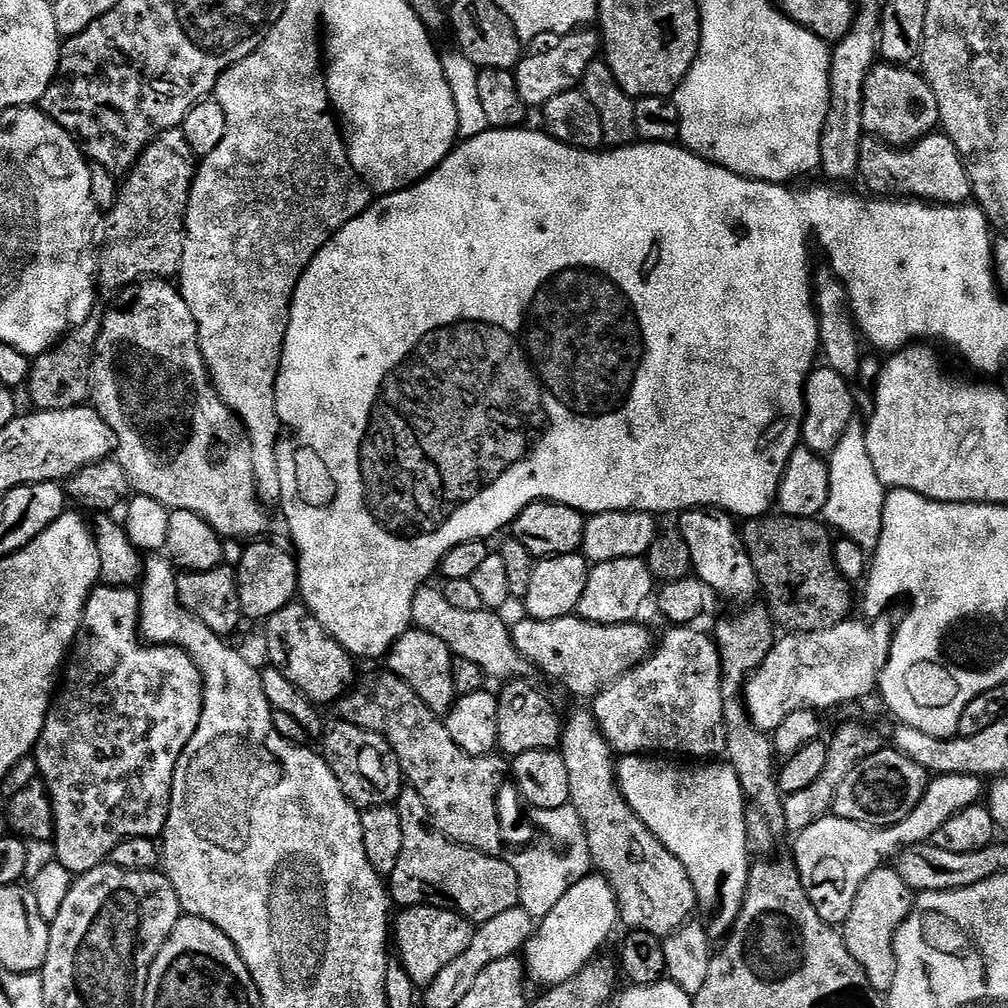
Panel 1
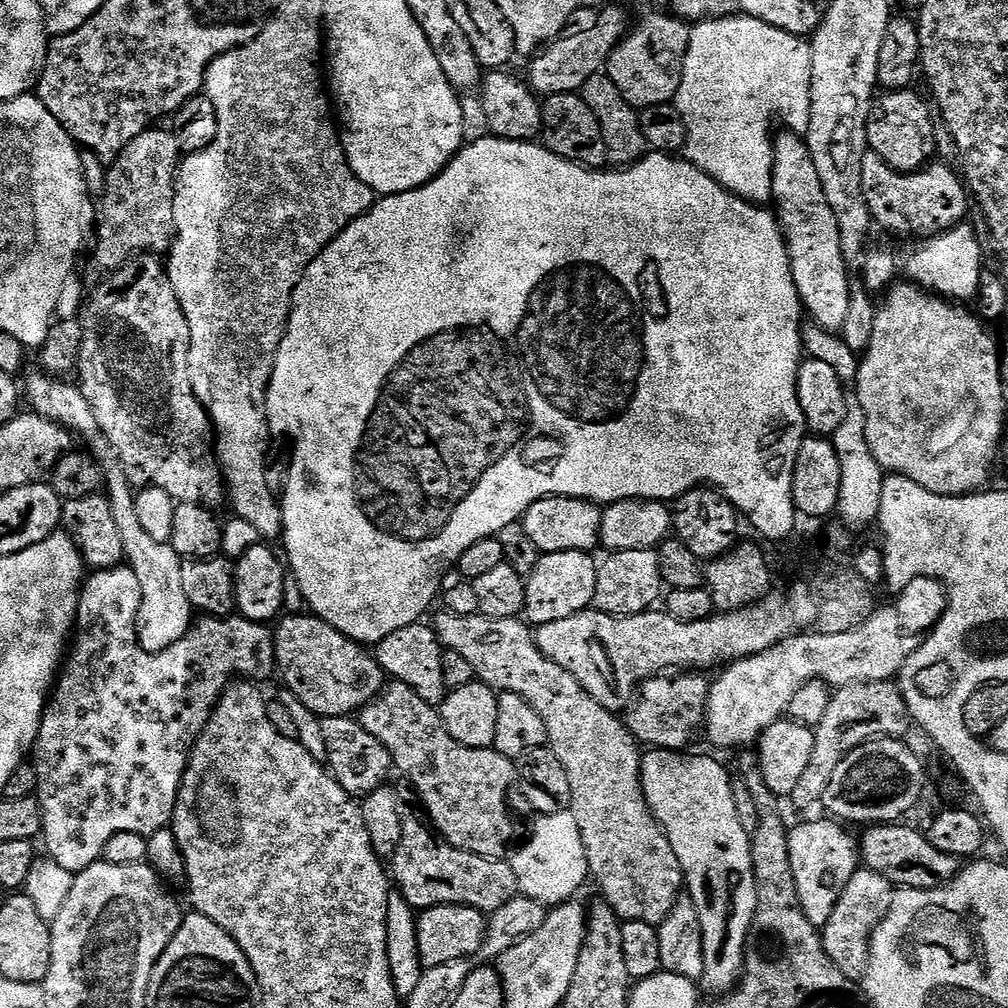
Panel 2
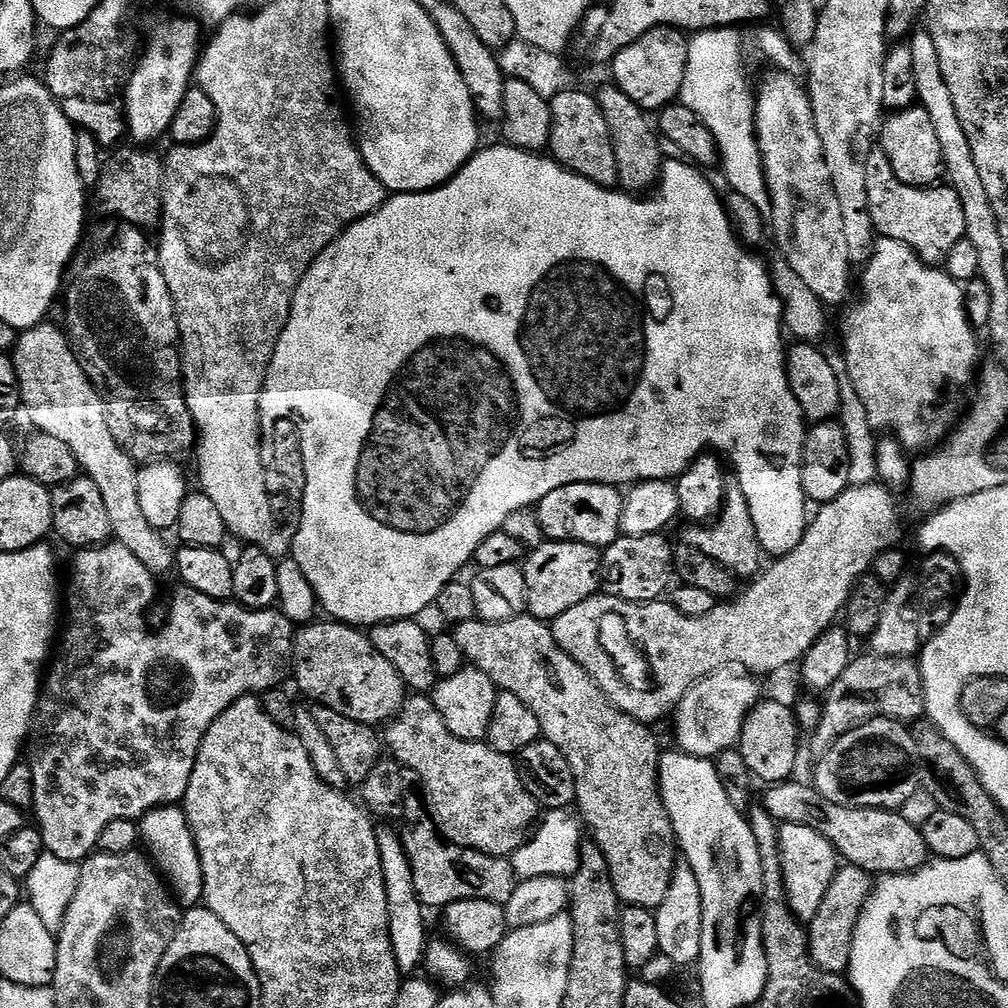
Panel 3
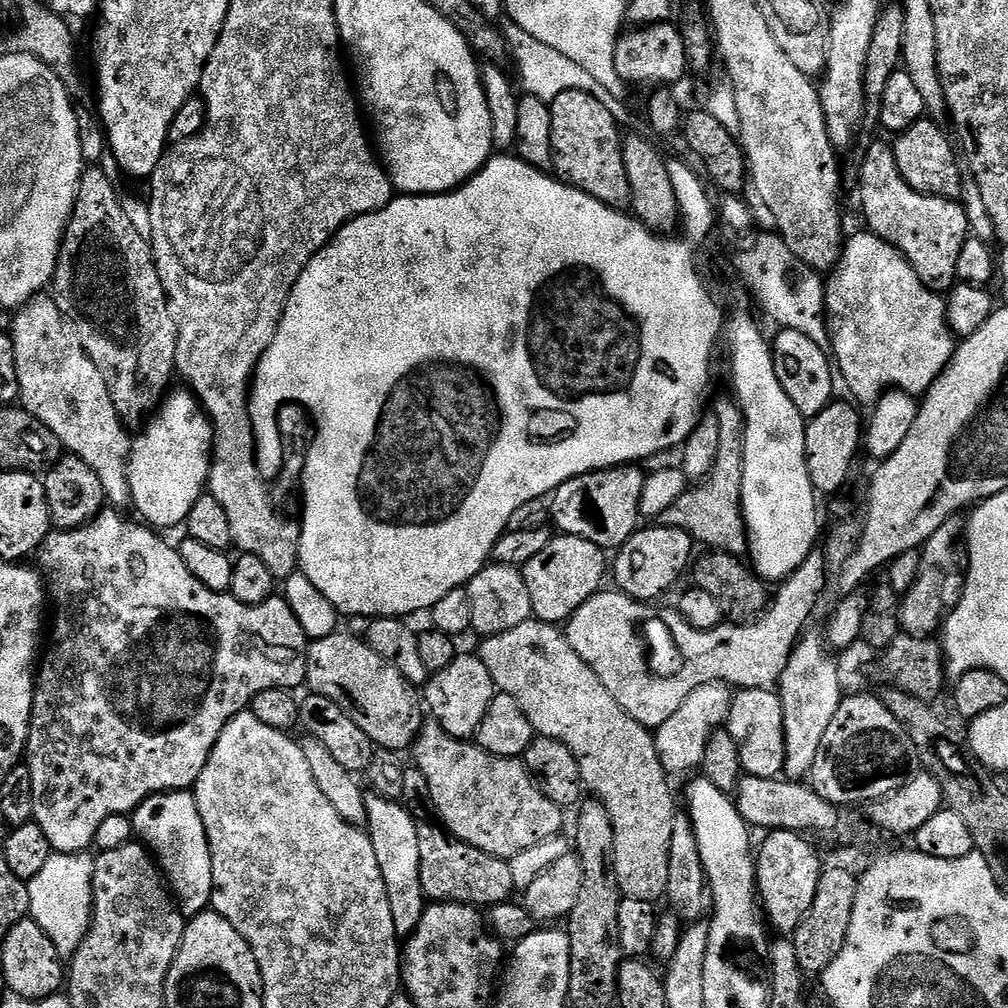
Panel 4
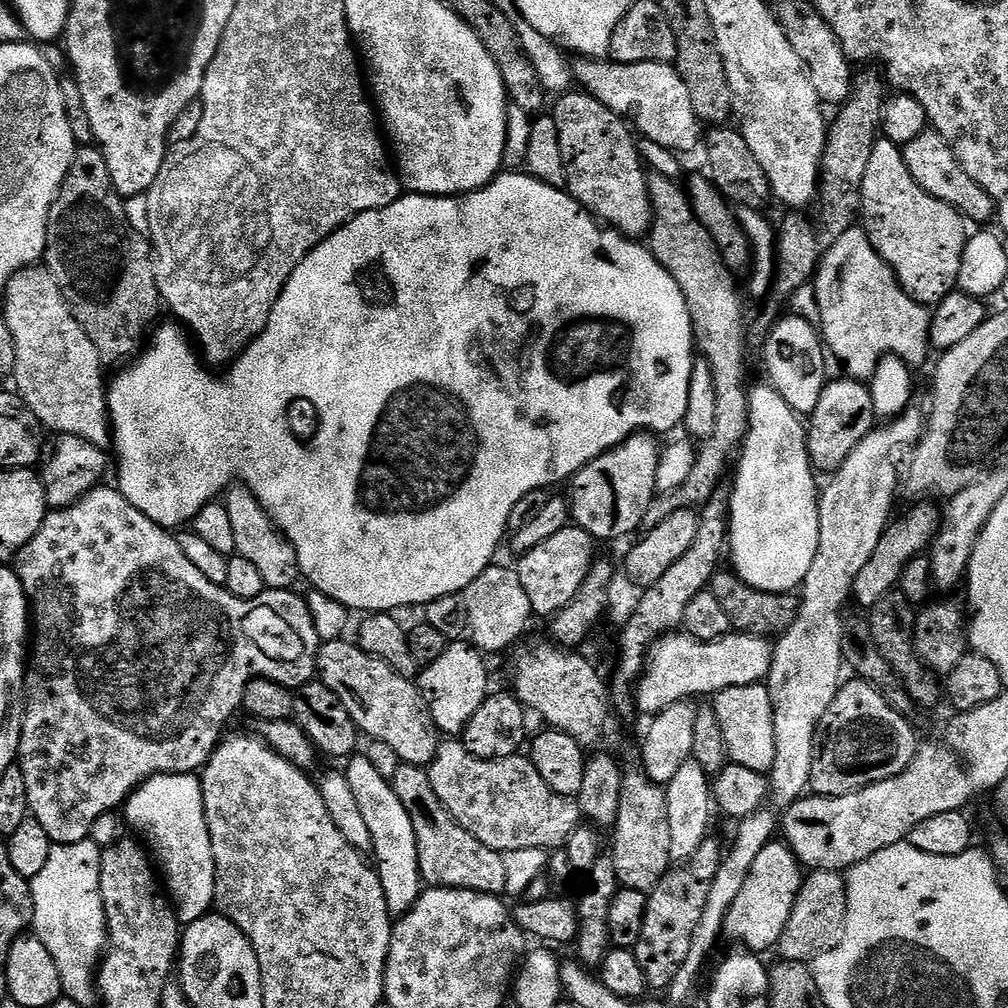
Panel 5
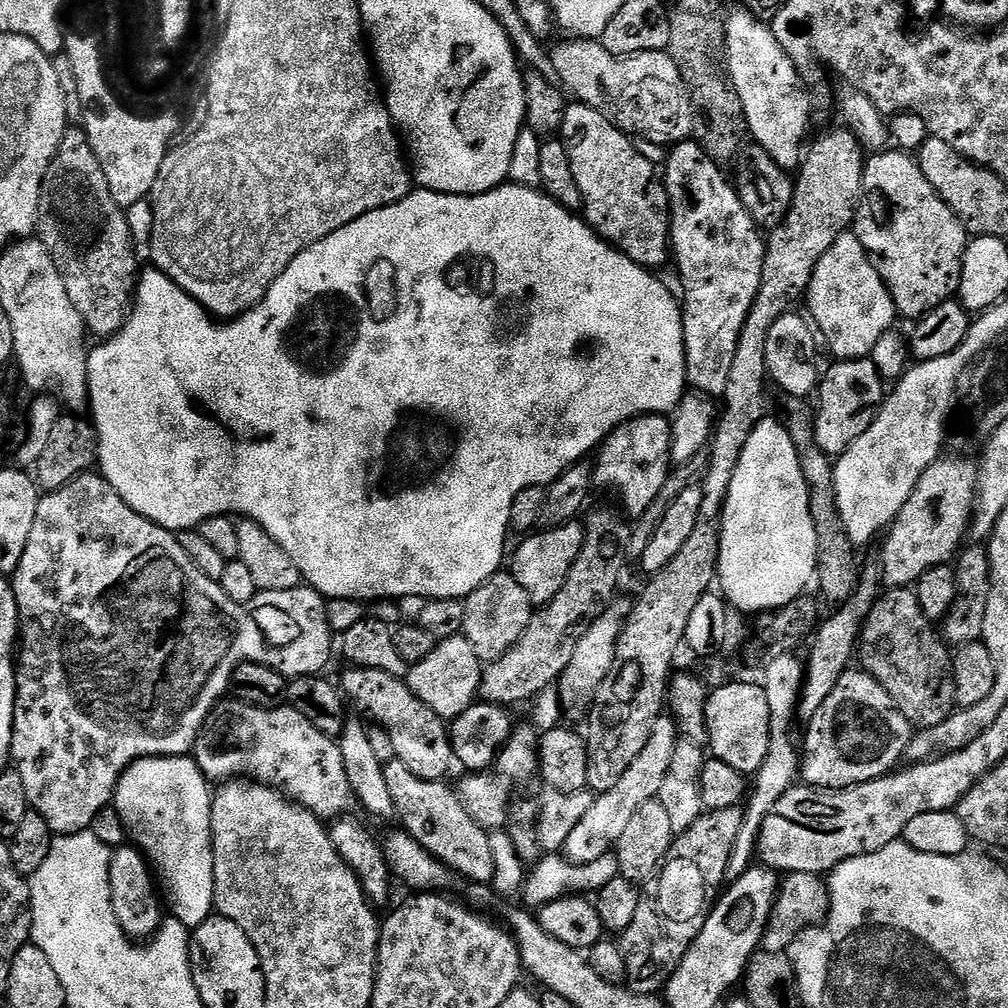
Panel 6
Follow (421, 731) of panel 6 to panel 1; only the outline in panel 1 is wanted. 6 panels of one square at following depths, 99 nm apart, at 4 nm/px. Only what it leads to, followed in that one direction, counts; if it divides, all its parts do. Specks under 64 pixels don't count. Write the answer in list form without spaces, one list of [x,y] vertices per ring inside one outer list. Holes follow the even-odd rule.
[[[293,602],[286,605],[282,610],[278,610],[278,614],[269,618],[263,628],[264,640],[268,643],[267,663],[273,668],[282,670],[282,674],[286,674],[286,678],[290,678],[290,682],[294,682],[294,686],[298,686],[298,690],[302,690],[302,694],[306,694],[306,698],[310,698],[313,704],[317,706],[335,705],[336,701],[341,700],[353,687],[354,681],[357,679],[357,661],[335,638],[325,632],[304,603]]]

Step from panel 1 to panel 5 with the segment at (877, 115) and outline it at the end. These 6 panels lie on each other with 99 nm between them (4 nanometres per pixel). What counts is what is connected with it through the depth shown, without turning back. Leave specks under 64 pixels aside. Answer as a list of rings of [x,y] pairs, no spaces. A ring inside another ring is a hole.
[[[931,130],[918,134],[914,142],[903,145],[902,151],[906,170],[910,170],[910,178],[914,178],[914,182],[918,182],[918,186],[922,186],[926,194],[946,202],[955,212],[959,212],[965,221],[972,223],[973,220],[974,223],[980,224],[976,226],[987,225],[984,223],[995,217],[996,204],[990,194],[986,194],[986,190],[982,190],[982,186],[978,186],[978,182],[974,182],[974,178],[970,178],[966,170],[962,170],[958,158],[954,158],[954,150],[948,145],[946,138],[942,138],[942,134]]]

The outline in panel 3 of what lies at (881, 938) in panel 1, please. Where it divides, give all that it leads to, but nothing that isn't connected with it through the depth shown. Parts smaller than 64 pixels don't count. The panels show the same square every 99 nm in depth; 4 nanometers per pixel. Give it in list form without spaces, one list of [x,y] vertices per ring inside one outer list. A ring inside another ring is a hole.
[[[853,864],[841,867],[834,882],[830,882],[830,890],[826,890],[826,898],[822,898],[822,907],[818,914],[814,914],[811,924],[807,925],[810,954],[822,970],[837,974],[847,973],[854,930],[858,926],[858,918],[865,902],[872,895],[873,887],[873,877]]]

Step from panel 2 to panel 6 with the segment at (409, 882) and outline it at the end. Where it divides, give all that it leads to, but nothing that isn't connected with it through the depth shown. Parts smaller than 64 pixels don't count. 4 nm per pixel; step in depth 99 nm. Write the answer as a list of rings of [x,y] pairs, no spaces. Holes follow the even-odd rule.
[[[394,759],[384,765],[386,774],[386,787],[390,789],[390,802],[394,802],[396,811],[395,819],[400,820],[399,827],[411,834],[414,842],[422,846],[434,858],[438,858],[457,877],[465,876],[465,881],[474,884],[491,885],[494,878],[494,853],[490,851],[490,832],[483,828],[466,810],[466,806],[460,800],[460,793],[455,787],[447,788],[447,783],[438,780],[423,780],[418,778],[405,766],[405,764]]]

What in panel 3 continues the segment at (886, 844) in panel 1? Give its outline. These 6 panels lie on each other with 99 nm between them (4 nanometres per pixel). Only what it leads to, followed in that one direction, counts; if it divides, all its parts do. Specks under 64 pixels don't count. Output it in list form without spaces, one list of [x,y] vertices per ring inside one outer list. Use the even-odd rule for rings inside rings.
[[[781,824],[780,857],[788,905],[800,923],[807,926],[811,924],[814,914],[818,914],[822,898],[826,898],[826,890],[830,890],[830,882],[834,882],[842,867],[840,853],[833,844],[826,842],[826,838],[822,838],[822,834],[810,830],[810,826]]]

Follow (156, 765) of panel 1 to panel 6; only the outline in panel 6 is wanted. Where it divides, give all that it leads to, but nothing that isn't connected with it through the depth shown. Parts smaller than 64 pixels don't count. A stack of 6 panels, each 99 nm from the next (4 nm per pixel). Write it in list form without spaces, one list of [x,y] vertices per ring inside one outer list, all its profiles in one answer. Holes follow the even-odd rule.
[[[85,474],[74,478],[66,486],[62,486],[53,492],[43,493],[38,502],[38,514],[34,514],[34,530],[30,530],[30,540],[26,542],[26,552],[22,554],[22,560],[18,562],[16,571],[11,573],[10,583],[12,593],[16,595],[16,605],[18,606],[18,614],[20,615],[20,627],[18,629],[18,655],[15,657],[14,663],[16,666],[16,709],[14,710],[14,726],[12,727],[12,755],[14,761],[14,770],[22,778],[22,786],[26,786],[26,798],[28,799],[28,807],[31,811],[36,812],[46,822],[46,826],[50,826],[50,830],[56,836],[73,836],[79,832],[87,832],[92,827],[94,818],[100,813],[103,808],[109,807],[113,803],[116,787],[120,781],[120,775],[124,769],[132,765],[136,760],[142,760],[146,756],[186,756],[195,749],[196,739],[202,730],[204,720],[212,713],[212,707],[225,699],[226,693],[229,691],[232,683],[232,675],[239,664],[244,662],[254,662],[261,664],[267,668],[272,668],[278,674],[282,674],[286,678],[295,678],[298,676],[315,676],[323,673],[324,667],[328,664],[328,659],[332,656],[332,639],[334,633],[331,626],[328,624],[327,608],[325,597],[319,592],[307,586],[301,586],[294,590],[278,590],[277,592],[262,592],[257,591],[254,599],[245,604],[234,602],[230,598],[226,598],[226,594],[221,590],[217,581],[206,578],[206,574],[202,574],[202,570],[198,570],[198,566],[194,566],[194,562],[189,556],[185,556],[179,539],[167,528],[158,526],[154,522],[150,522],[142,514],[138,514],[130,506],[126,506],[126,502],[114,490],[114,486],[110,486],[105,482],[103,476],[99,474]]]

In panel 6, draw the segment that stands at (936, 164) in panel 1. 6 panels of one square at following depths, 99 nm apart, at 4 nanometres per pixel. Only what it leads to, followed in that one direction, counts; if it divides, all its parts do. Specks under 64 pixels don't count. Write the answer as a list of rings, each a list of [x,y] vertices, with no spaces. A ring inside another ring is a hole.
[[[885,150],[867,157],[864,193],[856,212],[858,242],[888,287],[901,317],[924,316],[934,306],[953,299],[960,291],[962,262],[970,239],[954,210],[926,182],[926,174],[909,153]]]

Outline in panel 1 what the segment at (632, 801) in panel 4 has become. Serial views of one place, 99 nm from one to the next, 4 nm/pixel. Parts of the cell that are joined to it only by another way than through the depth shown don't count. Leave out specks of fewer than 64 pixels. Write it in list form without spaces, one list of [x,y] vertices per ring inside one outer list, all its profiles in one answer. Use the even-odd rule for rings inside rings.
[[[425,586],[419,588],[412,603],[412,624],[417,628],[442,638],[450,646],[453,656],[461,656],[476,665],[482,666],[485,677],[492,676],[499,682],[511,682],[527,677],[533,666],[514,646],[512,629],[509,621],[504,621],[500,614],[492,610],[457,610],[451,602],[446,602],[439,587]],[[584,710],[567,717],[558,751],[566,762],[566,770],[570,770],[570,807],[576,811],[578,818],[582,818],[595,871],[606,877],[614,890],[616,905],[620,911],[619,923],[625,924],[625,929],[634,932],[645,932],[661,938],[671,936],[683,924],[689,923],[697,911],[694,882],[690,882],[686,866],[682,866],[682,862],[678,862],[678,858],[674,858],[674,854],[670,854],[670,850],[662,846],[660,839],[630,810],[630,806],[620,795],[620,786],[616,782],[617,757],[601,734],[600,725],[591,711]]]

